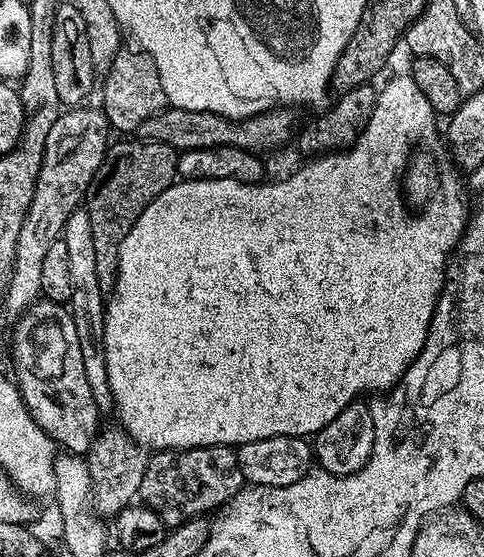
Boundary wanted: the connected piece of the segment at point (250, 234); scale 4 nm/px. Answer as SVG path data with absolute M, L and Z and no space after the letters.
M402 72L399 78L392 79L383 90L379 89L377 91L372 116L366 127L362 129L362 135L349 148L327 152L315 157L310 160L314 162L300 167L295 174L290 174L287 178L280 179L279 182L269 182L269 180L263 180L259 183L241 182L240 180L178 180L164 192L160 192L160 196L156 196L156 200L152 200L152 204L148 204L148 208L144 208L144 212L140 212L140 220L136 220L136 224L132 224L132 232L128 232L128 236L124 236L124 240L120 244L118 275L114 281L114 289L109 291L108 301L106 302L106 315L104 316L104 356L108 368L108 384L112 388L112 396L114 397L114 410L116 415L118 414L119 419L117 418L117 421L122 429L127 430L132 436L134 442L139 442L142 446L145 446L147 451L157 452L159 450L191 450L192 448L204 448L205 446L237 448L248 444L252 440L264 440L272 436L292 436L293 438L309 439L311 436L320 433L328 424L332 424L332 420L336 420L336 416L340 416L340 412L344 412L344 408L348 404L359 401L363 396L366 396L362 394L374 394L377 390L382 390L381 392L391 390L404 376L406 369L414 363L416 356L420 356L420 352L424 348L424 340L428 336L428 328L438 303L438 297L442 291L442 285L446 282L446 268L450 261L450 255L457 250L458 242L462 239L462 235L466 233L468 198L466 202L465 196L462 195L462 186L464 190L463 179L462 182L458 179L460 171L454 165L453 158L448 156L443 159L440 170L442 179L436 196L433 197L432 212L421 218L415 218L414 215L408 215L407 212L401 210L401 205L396 200L397 172L410 158L415 143L420 141L422 136L433 140L440 133L439 129L434 126L435 112L428 102L410 102L410 98L406 98L406 102L402 102L402 114L406 114L406 118L398 118L398 98L402 98L402 90L406 90L406 94L418 94L420 92L420 88L410 90L410 75L406 72Z

